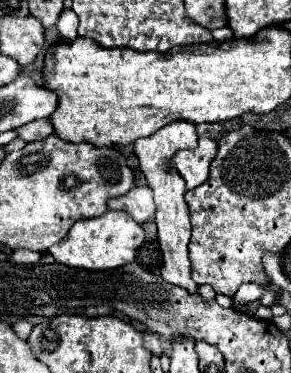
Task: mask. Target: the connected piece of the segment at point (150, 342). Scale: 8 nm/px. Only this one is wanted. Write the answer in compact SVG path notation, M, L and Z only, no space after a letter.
M144 332L144 346L154 354L154 356L162 356L164 354L164 348L162 348L162 342L158 336L150 334L150 332Z

